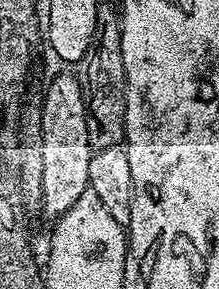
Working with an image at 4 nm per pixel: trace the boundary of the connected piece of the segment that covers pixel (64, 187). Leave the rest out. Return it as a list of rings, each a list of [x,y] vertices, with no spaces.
[[[58,75],[46,87],[46,95],[42,101],[42,136],[44,137],[44,197],[41,214],[47,215],[50,221],[56,221],[90,186],[88,181],[88,161],[92,148],[88,141],[88,125],[86,124],[86,102],[82,96],[82,84],[70,75]]]

